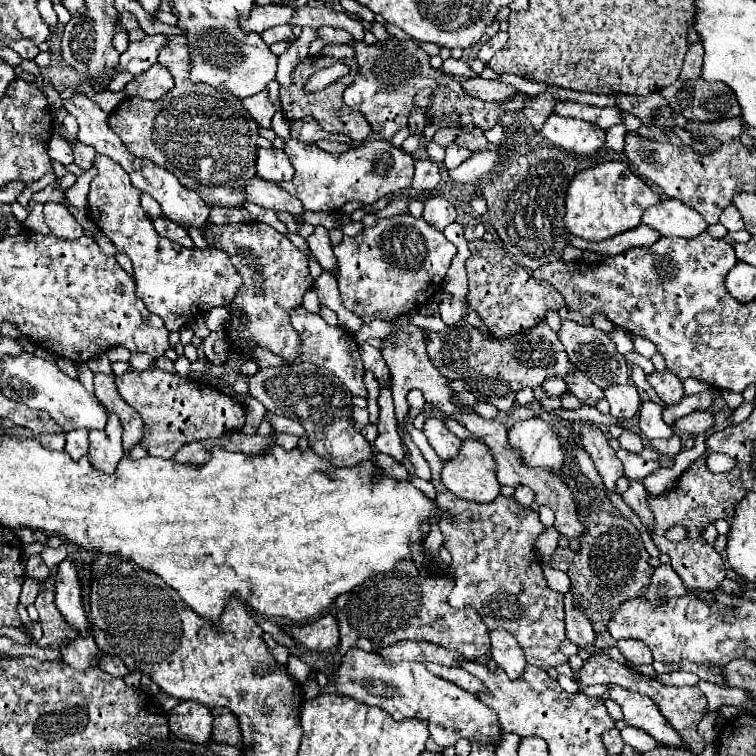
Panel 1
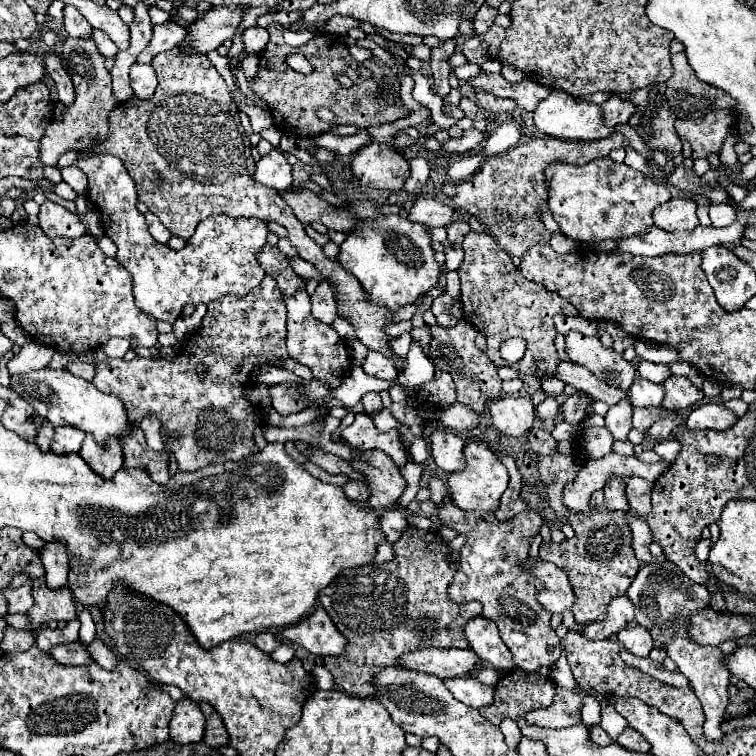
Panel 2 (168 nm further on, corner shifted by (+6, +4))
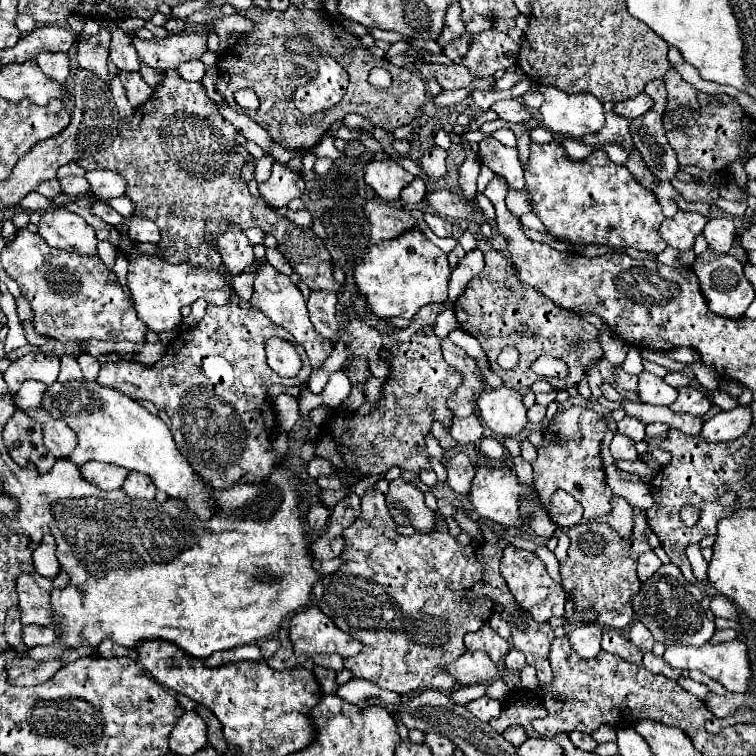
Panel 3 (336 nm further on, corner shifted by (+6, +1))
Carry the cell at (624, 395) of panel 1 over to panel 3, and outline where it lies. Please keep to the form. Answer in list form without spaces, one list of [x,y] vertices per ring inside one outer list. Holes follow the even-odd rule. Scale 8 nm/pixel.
[[[616,433],[612,443],[610,443],[610,453],[614,459],[624,459],[624,461],[636,461],[638,453],[634,449],[634,441]]]

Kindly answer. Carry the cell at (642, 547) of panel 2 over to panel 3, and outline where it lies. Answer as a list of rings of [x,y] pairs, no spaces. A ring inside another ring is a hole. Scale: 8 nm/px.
[[[644,553],[644,555],[640,555],[640,559],[638,559],[638,579],[640,579],[640,583],[644,583],[648,577],[652,577],[658,571],[660,565],[662,563],[656,557],[656,553]]]

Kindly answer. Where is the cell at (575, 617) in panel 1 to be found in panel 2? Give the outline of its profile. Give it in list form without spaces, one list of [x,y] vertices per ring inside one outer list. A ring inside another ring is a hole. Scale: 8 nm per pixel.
[[[532,558],[528,560],[530,566],[530,574],[540,578],[544,582],[544,590],[538,594],[538,602],[550,612],[550,614],[564,614],[568,610],[572,610],[574,606],[574,590],[568,582],[568,576],[554,566],[552,562],[534,562]]]

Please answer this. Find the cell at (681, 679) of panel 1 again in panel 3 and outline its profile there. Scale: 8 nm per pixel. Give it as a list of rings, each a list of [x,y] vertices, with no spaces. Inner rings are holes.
[[[738,639],[734,641],[726,641],[726,643],[704,643],[702,647],[688,647],[688,645],[670,645],[666,649],[664,659],[680,670],[699,669],[704,671],[710,679],[718,681],[726,691],[732,693],[744,693],[748,689],[748,681],[750,681],[750,663],[748,663],[748,653],[746,653],[746,645]]]

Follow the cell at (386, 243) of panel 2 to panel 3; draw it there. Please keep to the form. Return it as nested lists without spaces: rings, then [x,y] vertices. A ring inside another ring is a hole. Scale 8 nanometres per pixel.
[[[412,229],[392,241],[380,241],[366,249],[364,257],[356,263],[354,281],[358,289],[366,293],[374,315],[412,319],[422,305],[448,299],[450,273],[452,269],[448,267],[446,253],[430,243],[418,229]]]

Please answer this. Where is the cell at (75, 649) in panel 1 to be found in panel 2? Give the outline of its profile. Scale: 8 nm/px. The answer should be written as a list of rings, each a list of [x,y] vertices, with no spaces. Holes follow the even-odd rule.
[[[72,620],[66,624],[66,628],[44,628],[36,636],[36,646],[44,652],[50,652],[56,648],[56,644],[72,644],[78,640],[78,630],[80,630],[80,620]]]

